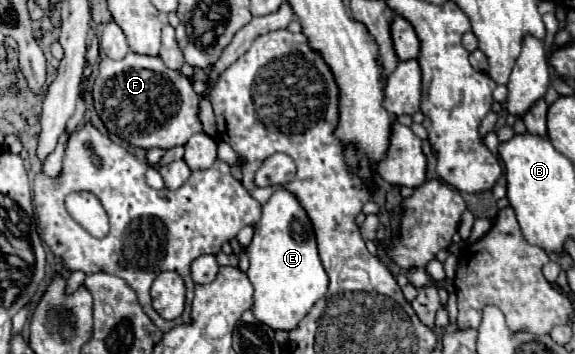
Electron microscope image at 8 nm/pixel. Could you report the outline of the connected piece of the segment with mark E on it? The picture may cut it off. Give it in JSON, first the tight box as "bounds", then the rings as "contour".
{"bounds":[248,188,328,332],"contour":[[[280,188],[262,206],[262,218],[254,226],[254,238],[248,246],[248,280],[254,286],[252,312],[272,330],[290,332],[328,292],[328,274],[320,262],[312,224],[294,194]]]}

